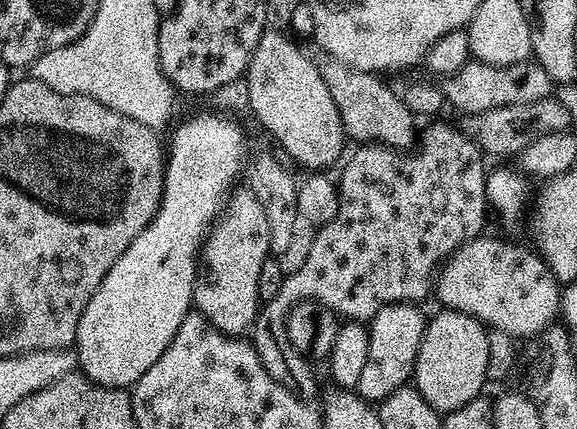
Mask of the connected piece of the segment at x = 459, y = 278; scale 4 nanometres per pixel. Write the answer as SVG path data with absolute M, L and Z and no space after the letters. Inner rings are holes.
M487 235L462 244L447 259L437 273L434 295L439 295L444 309L476 316L487 328L505 330L516 338L538 337L556 323L555 315L560 315L561 285L538 251Z

